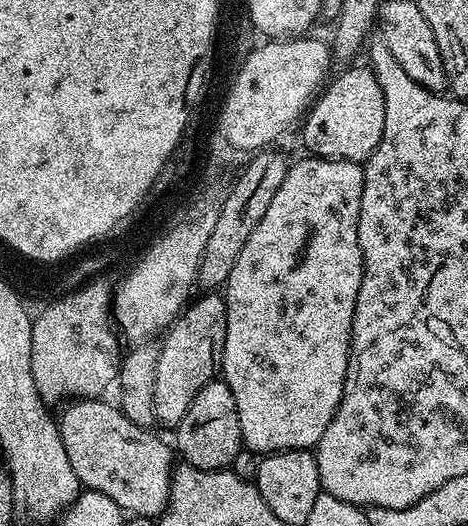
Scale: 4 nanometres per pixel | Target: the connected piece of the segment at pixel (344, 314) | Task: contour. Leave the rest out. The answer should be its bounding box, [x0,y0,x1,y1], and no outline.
[220,155,364,455]

